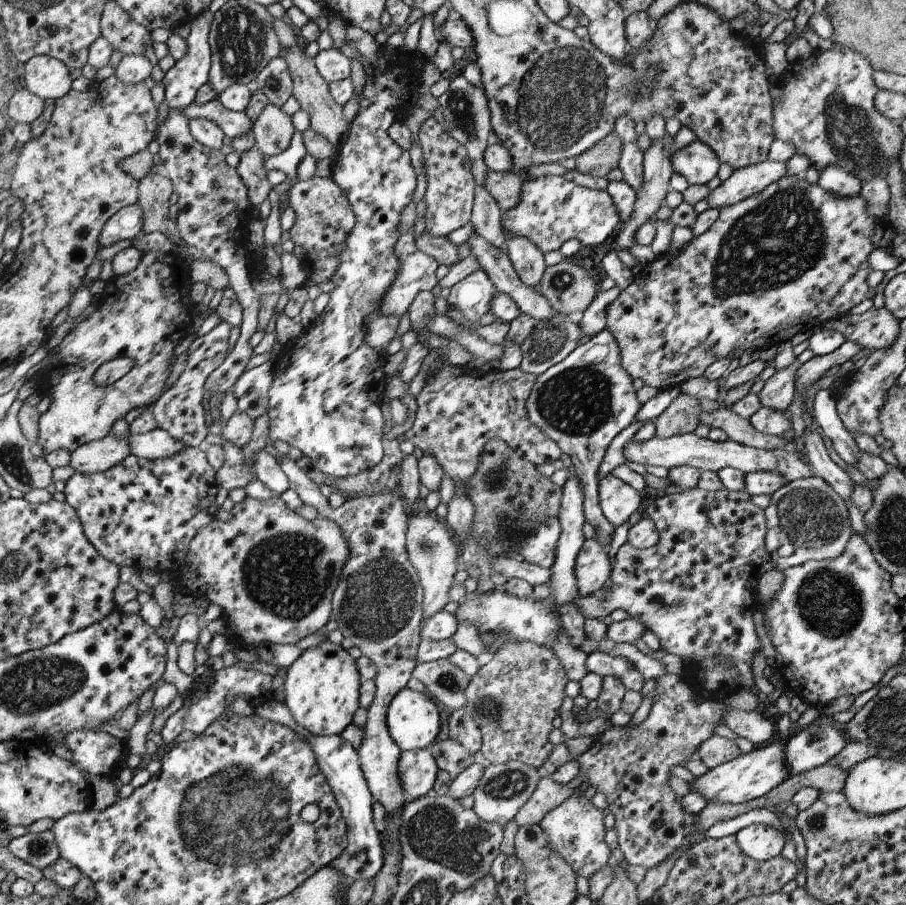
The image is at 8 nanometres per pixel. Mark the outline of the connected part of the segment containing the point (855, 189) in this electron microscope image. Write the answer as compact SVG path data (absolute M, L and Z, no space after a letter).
M827 166L823 171L820 171L819 175L817 184L828 192L841 197L855 197L861 194L861 180L842 167Z

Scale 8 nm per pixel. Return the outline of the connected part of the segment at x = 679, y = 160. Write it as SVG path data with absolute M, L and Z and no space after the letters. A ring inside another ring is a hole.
M695 139L685 146L677 146L672 153L671 166L689 185L706 185L718 175L719 156L706 143Z

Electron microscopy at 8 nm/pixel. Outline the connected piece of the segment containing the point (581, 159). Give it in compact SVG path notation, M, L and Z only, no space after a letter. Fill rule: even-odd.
M613 131L603 141L576 158L576 170L597 178L608 178L609 174L619 167L622 150L623 143Z

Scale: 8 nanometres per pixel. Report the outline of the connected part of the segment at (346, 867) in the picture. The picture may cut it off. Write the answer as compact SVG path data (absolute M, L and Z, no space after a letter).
M340 735L332 736L303 736L311 744L312 750L318 757L320 770L330 783L331 790L342 808L343 818L347 822L347 839L350 840L347 849L330 865L338 867L350 881L372 880L383 869L384 855L382 834L375 828L373 820L374 796L368 787L366 776L363 774L362 760L359 752L347 743Z

